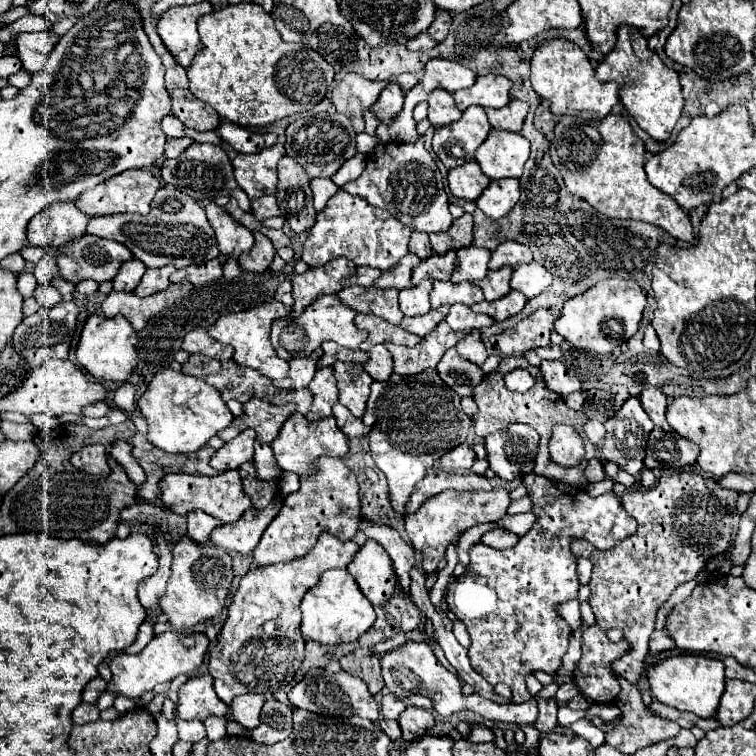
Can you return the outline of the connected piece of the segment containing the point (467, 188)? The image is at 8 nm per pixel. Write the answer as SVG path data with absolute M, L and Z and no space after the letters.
M469 162L461 168L449 170L449 190L455 198L463 198L469 202L475 202L481 192L489 186L485 184L485 174L481 172L477 162Z

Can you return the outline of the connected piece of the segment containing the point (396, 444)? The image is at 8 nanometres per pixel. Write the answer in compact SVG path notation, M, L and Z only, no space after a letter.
M437 370L417 376L393 374L387 382L373 382L363 422L371 426L369 444L373 460L385 472L391 508L405 516L405 504L415 484L449 450L463 444L471 418L461 410L461 398L439 378Z

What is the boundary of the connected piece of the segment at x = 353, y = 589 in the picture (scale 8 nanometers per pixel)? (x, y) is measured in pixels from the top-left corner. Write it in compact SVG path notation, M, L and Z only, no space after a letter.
M327 570L321 574L317 586L309 588L301 602L303 622L301 632L305 640L315 640L319 644L341 644L355 642L365 630L369 630L375 622L375 610L369 600L359 592L357 582L345 570Z

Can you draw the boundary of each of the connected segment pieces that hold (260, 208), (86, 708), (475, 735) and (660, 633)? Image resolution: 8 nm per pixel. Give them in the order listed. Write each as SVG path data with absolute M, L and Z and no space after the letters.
M261 196L261 198L251 200L251 204L253 204L253 214L255 214L257 220L265 220L265 218L271 218L271 216L283 216L285 218L281 208L277 206L275 196Z
M81 702L73 712L75 724L89 724L89 722L97 722L97 720L99 720L99 708L95 704Z
M473 724L471 728L473 728L471 736L467 738L469 742L475 742L475 744L494 742L495 735L491 728L483 726L483 724Z
M655 630L651 640L649 640L649 654L657 654L657 652L663 652L663 650L671 650L675 648L673 644L673 638L669 636L667 630Z

